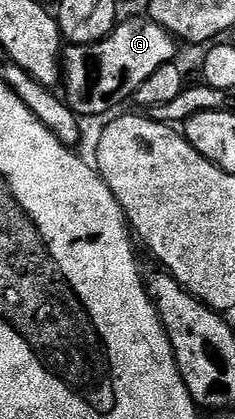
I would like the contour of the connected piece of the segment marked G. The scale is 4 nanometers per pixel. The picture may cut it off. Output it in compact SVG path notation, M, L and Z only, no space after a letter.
M122 19L112 32L94 44L69 44L61 54L63 99L72 112L82 118L101 116L117 108L125 99L136 97L139 86L159 66L172 64L178 58L178 41L153 20Z

